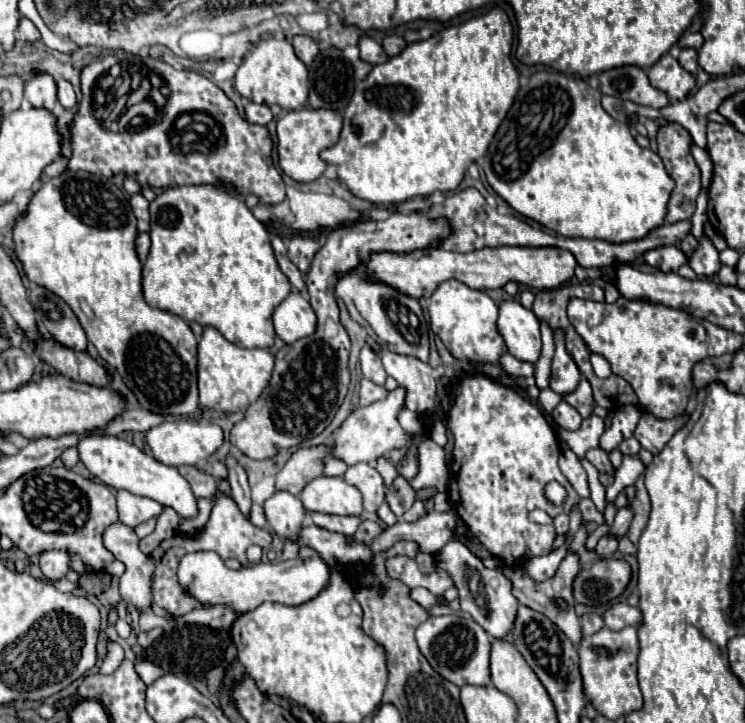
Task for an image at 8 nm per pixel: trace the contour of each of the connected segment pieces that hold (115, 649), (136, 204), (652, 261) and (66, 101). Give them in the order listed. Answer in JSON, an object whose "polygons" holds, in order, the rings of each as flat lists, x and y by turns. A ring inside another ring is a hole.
{"polygons":[[[107,641,107,657,103,659,99,673,101,675,111,675,123,661,123,647,115,641]],[[131,195,131,209,137,217,139,231,149,231,149,201,143,195]],[[657,247,643,255,645,263,659,269,659,271,677,271,683,263,687,263,687,257,681,253,679,247]],[[65,79,57,81,57,99,59,99,61,107,65,107,65,109,71,109,71,107,77,105,75,91,73,91,73,87,71,87,69,81,65,81]]]}

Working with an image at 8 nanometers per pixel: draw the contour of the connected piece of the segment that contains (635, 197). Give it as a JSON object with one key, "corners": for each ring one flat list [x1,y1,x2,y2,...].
{"corners":[[539,71,525,81,499,125,481,167,493,191,517,213,563,237,601,239,609,243,637,241,663,225,669,195,675,187,661,157,651,149,639,147,629,127,601,107,599,91,579,77,567,77,557,71]]}

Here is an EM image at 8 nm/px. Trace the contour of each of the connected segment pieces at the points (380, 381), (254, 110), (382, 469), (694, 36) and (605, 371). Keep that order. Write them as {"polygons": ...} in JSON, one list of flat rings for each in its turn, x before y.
{"polygons":[[[365,345,361,349,359,361,361,361,361,373,363,373,365,379,369,379,369,381,373,381,377,385,385,385,387,373,385,373,385,369,381,365,381,357,369,345]],[[249,103,249,105,245,105,245,119,255,125,267,125,273,119,273,115,267,105]],[[379,459,379,461,377,461,377,471,381,473,381,477,383,477,383,481,385,481,385,485,387,485,387,487,389,487,389,485,393,483,393,479,397,477,395,467,393,467,387,459]],[[683,33,681,39,677,41,677,47,679,47,679,49,685,49,685,47,689,47,689,49,699,49,699,47,701,47,701,41,703,41,703,37,701,37,699,33]],[[591,353,591,365,593,365,593,371,595,371,595,375,597,377,609,377,611,375,611,369,609,369,609,363,607,363,607,359,603,357,603,355,599,355,599,353]]]}

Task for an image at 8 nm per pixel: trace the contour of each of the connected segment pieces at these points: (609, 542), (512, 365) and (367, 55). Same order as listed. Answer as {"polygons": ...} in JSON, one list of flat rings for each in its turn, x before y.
{"polygons":[[[607,535,607,537,601,537,597,547,597,557,599,559,605,559,605,557,611,557,615,551,617,551,617,537,615,535]],[[505,353,499,361,499,365,509,373,509,375,523,375,523,377,533,377,533,365,525,363,525,361,517,361,513,355]],[[361,37,359,49,361,49,361,59,371,65,379,65,389,59,389,55,383,51,383,47,379,43,375,43,371,37]]]}

